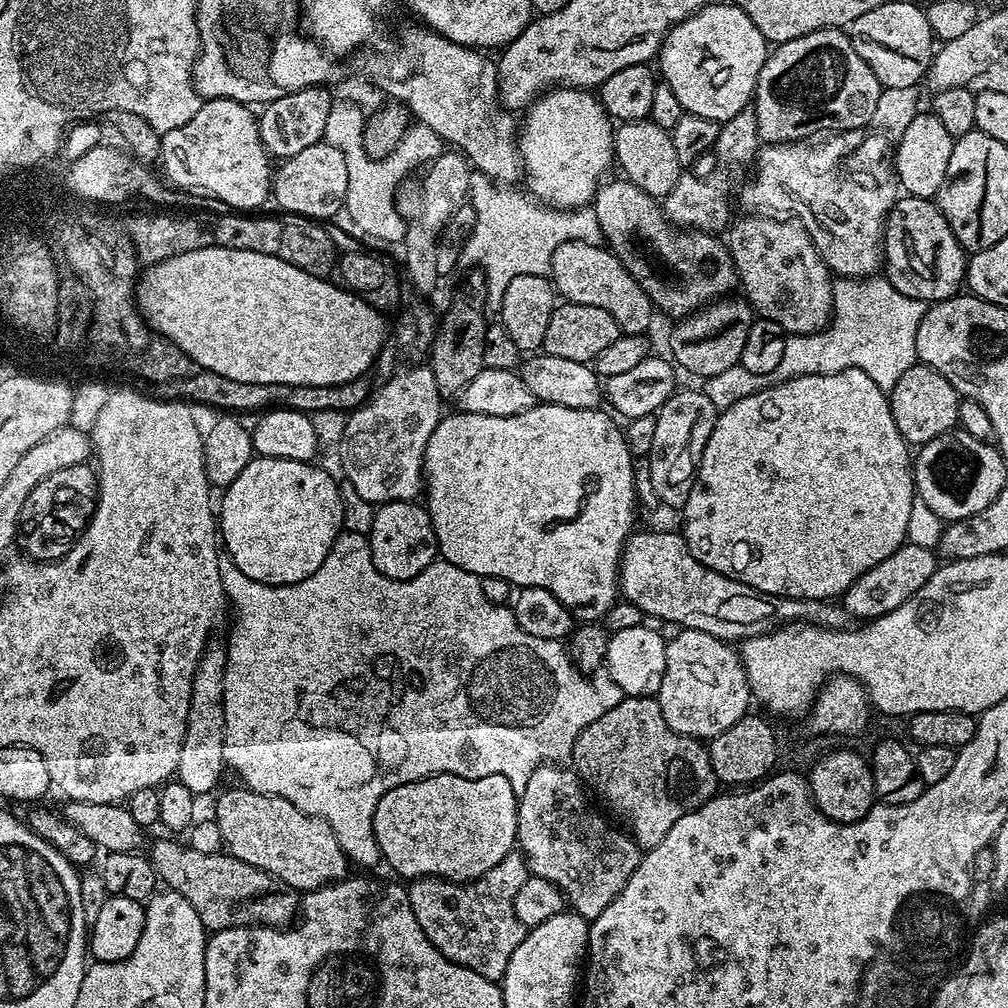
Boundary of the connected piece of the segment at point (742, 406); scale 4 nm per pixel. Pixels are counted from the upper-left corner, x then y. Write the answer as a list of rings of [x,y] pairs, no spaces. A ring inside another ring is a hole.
[[[847,368],[834,374],[810,374],[809,376],[799,376],[793,380],[772,382],[769,383],[767,388],[762,388],[759,392],[750,394],[750,398],[742,398],[742,402],[734,402],[734,406],[723,409],[716,417],[716,425],[706,442],[706,450],[700,459],[698,478],[690,490],[690,498],[686,502],[686,506],[682,509],[682,516],[684,516],[682,535],[684,541],[690,546],[694,558],[698,558],[698,562],[702,562],[702,566],[710,566],[710,570],[714,570],[718,574],[730,576],[733,580],[742,582],[754,590],[765,592],[771,596],[786,596],[790,600],[827,600],[829,602],[843,597],[844,591],[858,578],[862,578],[862,574],[866,570],[870,570],[874,566],[878,566],[878,562],[890,558],[894,554],[894,550],[901,548],[908,539],[908,527],[910,526],[910,514],[912,513],[912,501],[914,499],[914,481],[912,478],[914,464],[910,459],[910,452],[908,456],[910,445],[908,441],[902,438],[902,434],[894,422],[894,414],[892,413],[892,407],[888,404],[888,398],[889,393],[883,392],[878,386],[878,382],[874,382],[874,378],[870,378],[870,374],[866,374],[857,368]]]

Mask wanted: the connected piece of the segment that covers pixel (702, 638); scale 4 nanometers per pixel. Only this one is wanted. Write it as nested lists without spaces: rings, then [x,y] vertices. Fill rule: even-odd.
[[[680,628],[677,633],[665,646],[666,670],[658,693],[662,718],[678,734],[707,742],[749,715],[748,700],[750,704],[753,694],[740,655],[731,643],[693,628]]]

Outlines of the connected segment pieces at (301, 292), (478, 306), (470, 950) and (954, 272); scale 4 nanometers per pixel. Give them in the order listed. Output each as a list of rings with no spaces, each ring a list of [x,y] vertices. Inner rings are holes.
[[[219,246],[192,249],[189,252],[178,252],[176,256],[168,257],[164,261],[147,265],[139,273],[138,283],[135,285],[134,300],[138,311],[146,321],[149,329],[160,332],[165,340],[179,346],[193,365],[199,366],[205,372],[213,372],[224,378],[233,379],[234,382],[250,382],[251,384],[293,384],[294,386],[338,386],[349,384],[352,380],[361,379],[364,371],[376,360],[380,347],[384,344],[384,316],[381,309],[373,304],[367,304],[363,296],[354,292],[347,292],[345,288],[334,286],[328,278],[321,278],[308,274],[306,270],[292,266],[280,256],[270,254],[254,254],[254,250],[230,250]]]
[[[475,274],[464,284],[464,289],[456,296],[456,301],[448,308],[445,316],[438,320],[436,336],[430,349],[430,367],[441,397],[454,398],[482,371],[484,366],[484,339],[489,317],[484,317],[486,309],[486,285],[483,275]]]
[[[513,850],[494,870],[486,870],[486,874],[466,884],[421,876],[407,885],[408,897],[418,926],[447,960],[482,974],[482,978],[500,982],[506,966],[510,966],[510,954],[518,950],[526,931],[514,914],[514,896],[529,875],[527,862],[519,851]]]
[[[901,195],[888,211],[884,222],[884,239],[882,241],[882,272],[892,283],[894,290],[906,294],[915,300],[939,302],[948,300],[961,291],[966,280],[966,249],[960,245],[958,238],[950,230],[946,218],[932,200],[923,200],[917,196]]]

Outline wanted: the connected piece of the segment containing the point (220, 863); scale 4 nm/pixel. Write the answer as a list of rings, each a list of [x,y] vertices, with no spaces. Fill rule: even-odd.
[[[156,840],[152,844],[150,861],[157,877],[164,880],[171,891],[182,894],[202,918],[202,926],[209,933],[231,928],[287,928],[297,919],[302,907],[301,893],[286,886],[278,878],[250,866],[221,850],[202,854],[199,850],[176,840]]]

